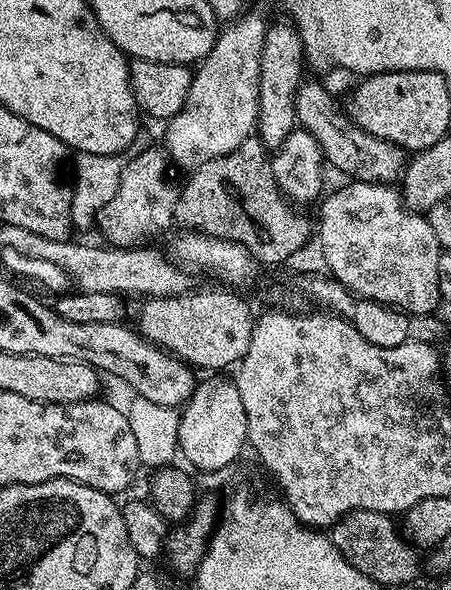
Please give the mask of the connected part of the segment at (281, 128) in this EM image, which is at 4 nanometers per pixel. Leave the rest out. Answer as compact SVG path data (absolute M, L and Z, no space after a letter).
M282 19L268 26L263 39L263 51L259 59L259 111L257 112L257 127L256 134L261 138L265 147L268 149L276 149L281 146L283 139L290 134L290 131L296 128L296 117L294 115L294 95L297 93L297 88L300 85L303 74L301 71L306 68L305 48L301 42L301 36L292 21Z

